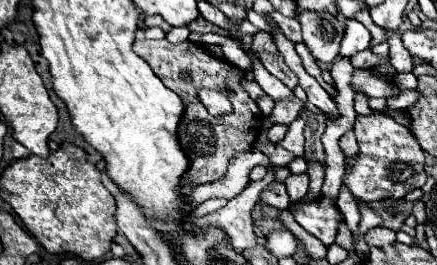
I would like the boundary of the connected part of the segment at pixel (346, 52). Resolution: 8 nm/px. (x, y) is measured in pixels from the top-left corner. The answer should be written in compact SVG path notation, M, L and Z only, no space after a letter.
M349 18L347 20L347 28L345 28L345 36L343 36L343 42L341 42L341 50L339 50L339 56L353 56L353 52L361 52L361 50L367 50L371 48L371 34L369 30L359 24L355 18Z

